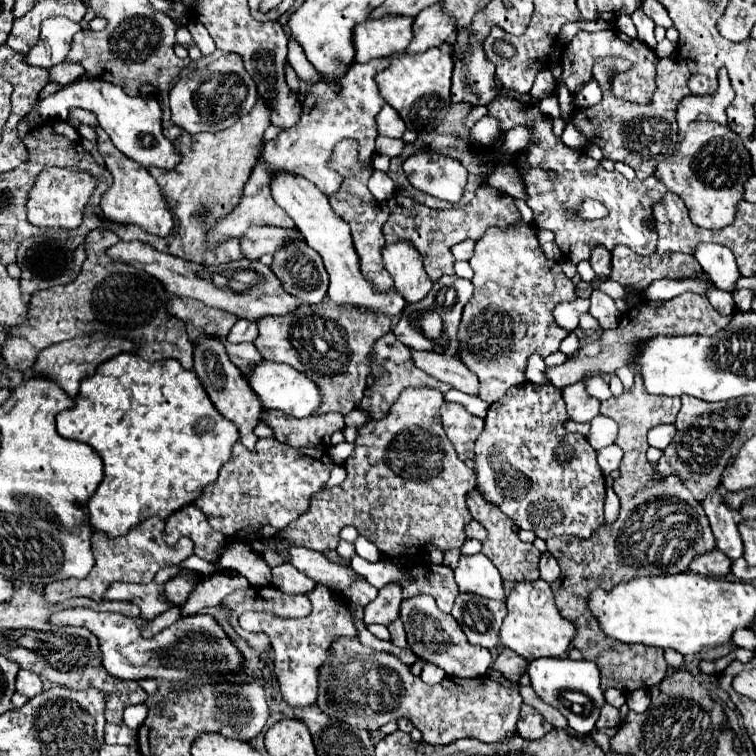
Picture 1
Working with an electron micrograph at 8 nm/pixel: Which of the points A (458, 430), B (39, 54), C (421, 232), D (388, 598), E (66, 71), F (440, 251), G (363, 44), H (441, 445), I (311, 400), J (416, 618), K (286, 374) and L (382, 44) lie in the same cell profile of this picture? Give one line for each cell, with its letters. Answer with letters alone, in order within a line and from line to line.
A
B
C F
D
E
G L
H
I K
J

